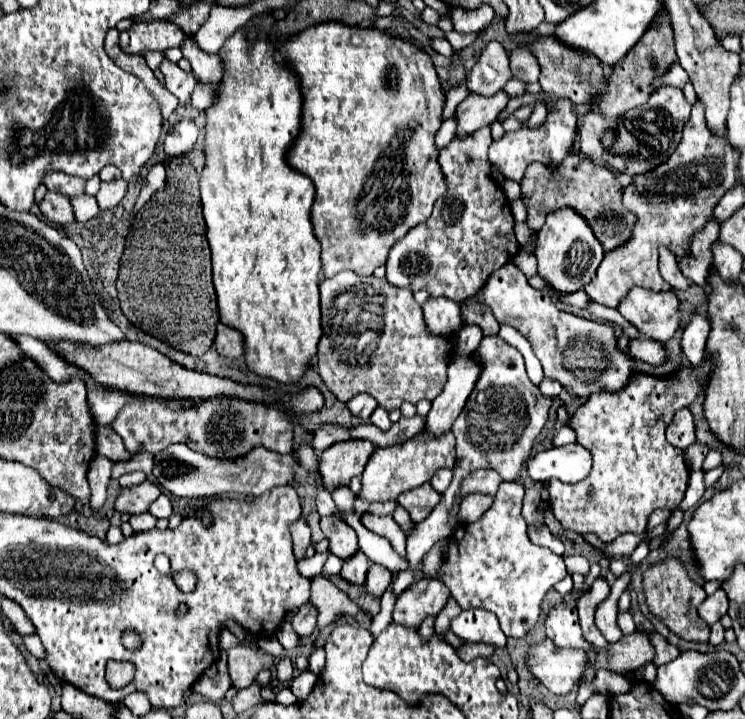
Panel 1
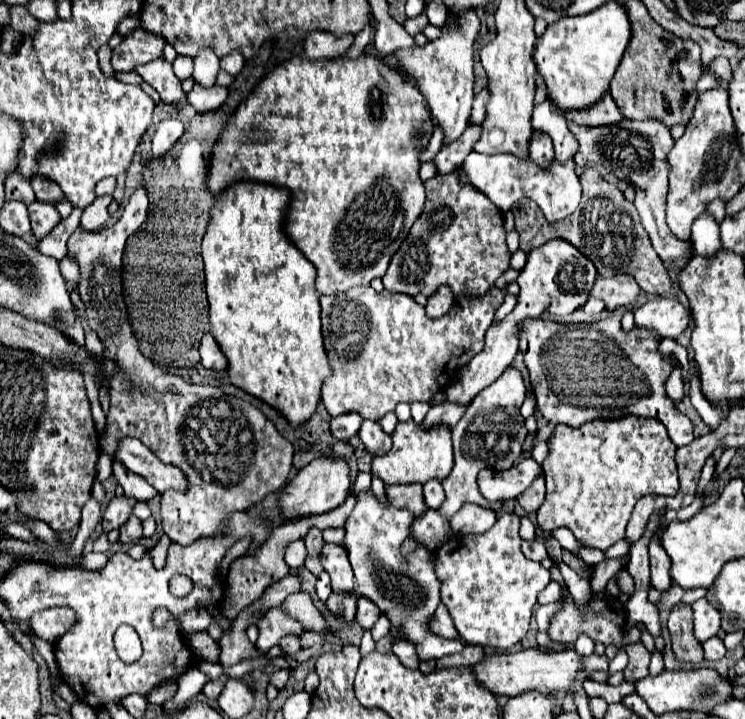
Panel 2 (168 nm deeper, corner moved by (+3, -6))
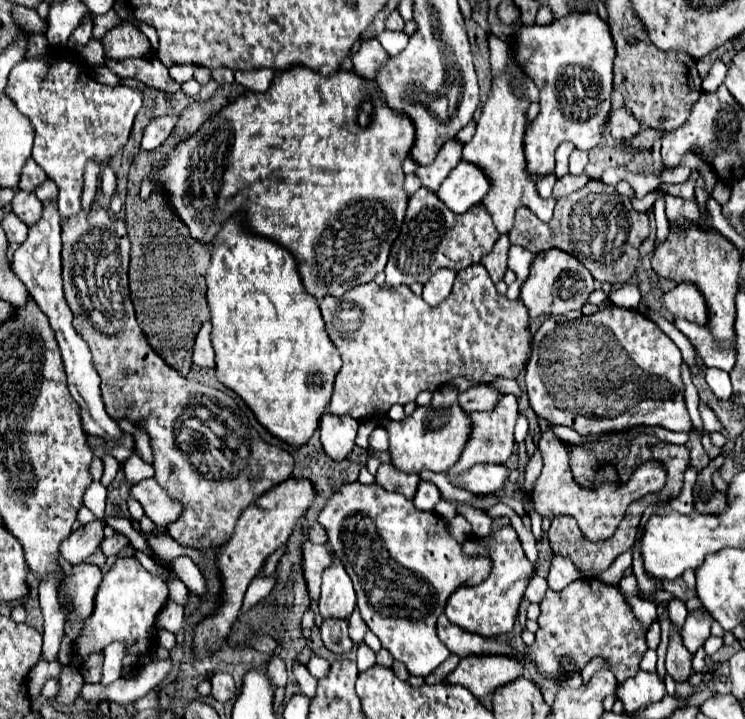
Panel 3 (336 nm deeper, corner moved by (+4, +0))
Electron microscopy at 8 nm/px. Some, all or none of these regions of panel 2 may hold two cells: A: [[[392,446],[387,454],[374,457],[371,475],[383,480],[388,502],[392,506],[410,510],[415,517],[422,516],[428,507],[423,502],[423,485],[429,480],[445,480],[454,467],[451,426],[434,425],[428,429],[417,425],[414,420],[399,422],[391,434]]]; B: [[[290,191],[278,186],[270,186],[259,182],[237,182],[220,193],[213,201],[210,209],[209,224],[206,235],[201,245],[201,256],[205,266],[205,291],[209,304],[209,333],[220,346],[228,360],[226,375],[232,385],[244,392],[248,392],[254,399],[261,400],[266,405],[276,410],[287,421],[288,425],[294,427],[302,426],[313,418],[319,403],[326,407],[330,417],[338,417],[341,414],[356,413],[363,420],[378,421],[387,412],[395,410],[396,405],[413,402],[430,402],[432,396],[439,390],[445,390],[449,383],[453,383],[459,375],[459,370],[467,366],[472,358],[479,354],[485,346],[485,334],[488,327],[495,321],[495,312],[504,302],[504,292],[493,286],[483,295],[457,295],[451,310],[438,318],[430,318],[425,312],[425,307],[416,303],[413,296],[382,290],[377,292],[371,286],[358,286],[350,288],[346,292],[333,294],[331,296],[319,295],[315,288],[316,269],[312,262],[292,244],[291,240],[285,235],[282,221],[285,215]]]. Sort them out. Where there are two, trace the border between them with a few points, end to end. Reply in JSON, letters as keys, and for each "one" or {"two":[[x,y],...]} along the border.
{"A":{"two":[[386,485],[415,483],[422,485]]},"B":{"two":[[319,295],[320,331],[332,370],[330,377],[321,387],[322,401]]}}

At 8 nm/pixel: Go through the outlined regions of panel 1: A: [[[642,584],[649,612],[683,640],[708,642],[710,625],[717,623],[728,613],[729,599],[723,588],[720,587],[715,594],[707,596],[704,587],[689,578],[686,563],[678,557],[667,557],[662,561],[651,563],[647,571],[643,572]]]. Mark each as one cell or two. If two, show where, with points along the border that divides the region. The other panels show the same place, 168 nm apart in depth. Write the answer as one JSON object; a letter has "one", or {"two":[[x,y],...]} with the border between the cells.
{"A":{"two":[[707,596],[698,606],[697,613],[709,625]]}}

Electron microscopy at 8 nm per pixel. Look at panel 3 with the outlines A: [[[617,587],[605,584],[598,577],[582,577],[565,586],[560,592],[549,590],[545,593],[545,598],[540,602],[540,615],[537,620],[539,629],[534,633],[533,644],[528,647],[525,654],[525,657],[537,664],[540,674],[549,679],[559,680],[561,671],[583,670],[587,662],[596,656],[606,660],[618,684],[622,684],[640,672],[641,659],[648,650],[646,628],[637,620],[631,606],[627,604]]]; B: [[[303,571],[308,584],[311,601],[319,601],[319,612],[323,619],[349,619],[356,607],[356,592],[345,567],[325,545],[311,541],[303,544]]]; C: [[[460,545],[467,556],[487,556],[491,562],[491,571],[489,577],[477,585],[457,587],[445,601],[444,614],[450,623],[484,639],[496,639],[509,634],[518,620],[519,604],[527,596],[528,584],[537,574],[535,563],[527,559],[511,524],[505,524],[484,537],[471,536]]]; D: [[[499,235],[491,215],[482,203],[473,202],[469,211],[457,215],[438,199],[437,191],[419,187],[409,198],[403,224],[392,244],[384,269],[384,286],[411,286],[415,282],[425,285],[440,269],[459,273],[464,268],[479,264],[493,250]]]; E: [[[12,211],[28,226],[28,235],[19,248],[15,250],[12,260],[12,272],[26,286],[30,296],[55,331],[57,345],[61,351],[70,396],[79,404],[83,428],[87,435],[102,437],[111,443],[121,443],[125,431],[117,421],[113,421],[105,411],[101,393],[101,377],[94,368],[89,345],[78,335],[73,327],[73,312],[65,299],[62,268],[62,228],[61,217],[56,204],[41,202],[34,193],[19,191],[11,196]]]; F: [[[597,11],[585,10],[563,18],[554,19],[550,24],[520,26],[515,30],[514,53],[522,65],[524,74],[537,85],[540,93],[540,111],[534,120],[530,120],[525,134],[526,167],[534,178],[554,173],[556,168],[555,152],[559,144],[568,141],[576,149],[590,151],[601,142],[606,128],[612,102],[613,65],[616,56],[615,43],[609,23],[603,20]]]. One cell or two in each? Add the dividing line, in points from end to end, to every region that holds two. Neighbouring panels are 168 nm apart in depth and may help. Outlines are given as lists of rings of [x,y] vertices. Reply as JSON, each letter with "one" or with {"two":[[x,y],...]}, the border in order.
{"A":"one","B":{"two":[[333,554],[331,562],[321,573],[318,599]]},"C":"one","D":"one","E":{"two":[[44,203],[41,217],[28,227]]},"F":"one"}

